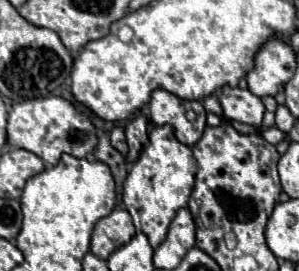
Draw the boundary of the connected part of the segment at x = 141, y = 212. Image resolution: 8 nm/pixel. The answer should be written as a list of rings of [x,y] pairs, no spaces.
[[[172,125],[154,127],[148,147],[140,153],[138,161],[128,171],[122,195],[128,213],[132,215],[134,223],[140,225],[154,249],[166,239],[168,225],[174,219],[176,211],[188,205],[188,197],[194,187],[194,175],[196,159],[192,155],[192,149],[176,139]]]

